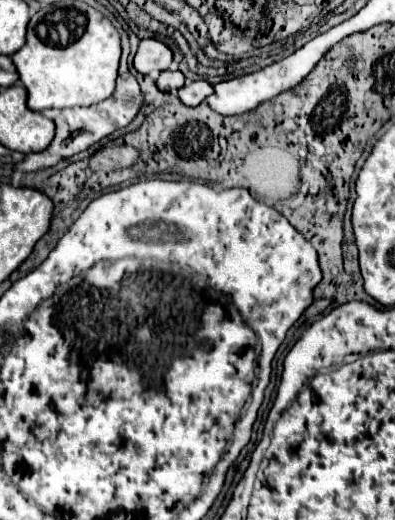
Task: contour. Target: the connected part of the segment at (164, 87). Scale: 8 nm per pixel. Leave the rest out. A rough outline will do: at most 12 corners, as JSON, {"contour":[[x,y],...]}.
{"contour":[[163,71],[157,87],[165,93],[183,87],[181,71]]}

